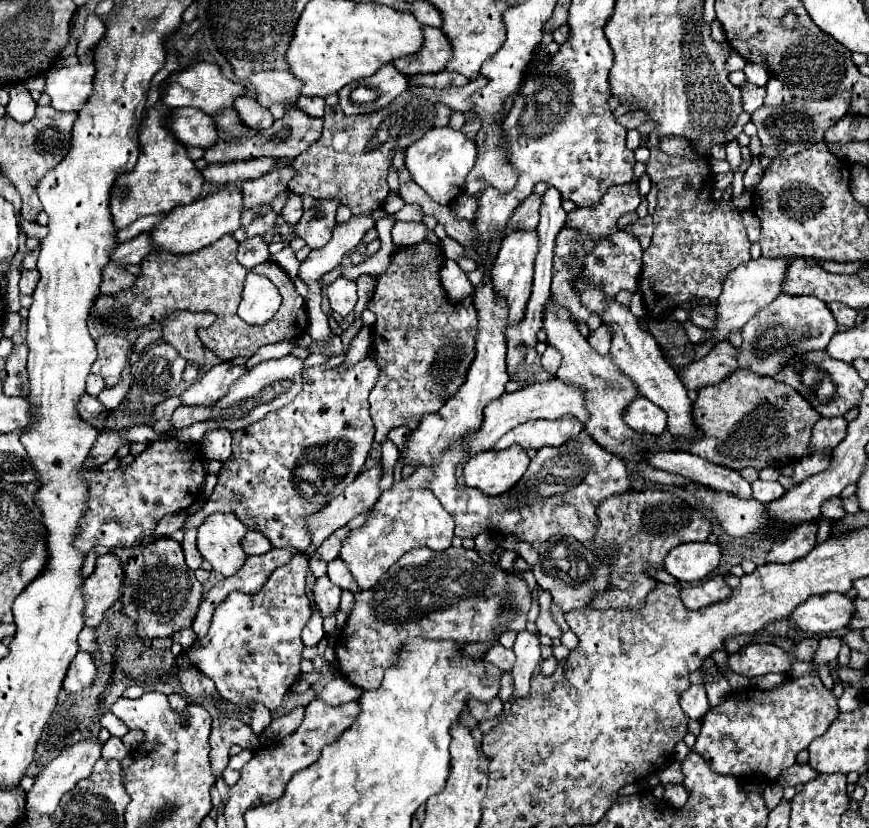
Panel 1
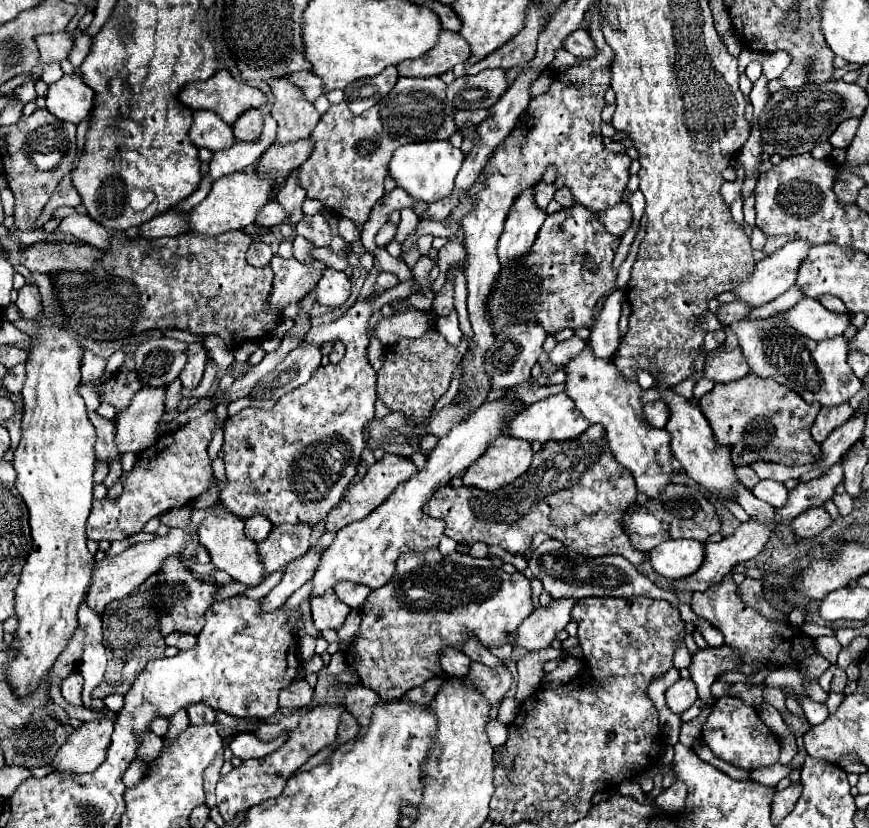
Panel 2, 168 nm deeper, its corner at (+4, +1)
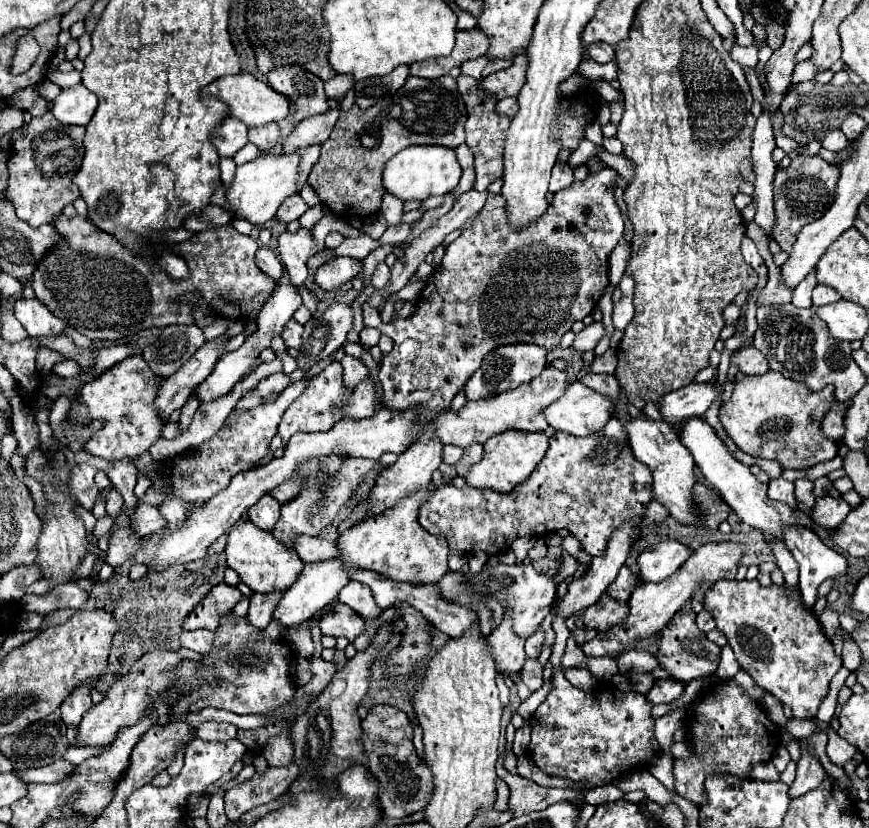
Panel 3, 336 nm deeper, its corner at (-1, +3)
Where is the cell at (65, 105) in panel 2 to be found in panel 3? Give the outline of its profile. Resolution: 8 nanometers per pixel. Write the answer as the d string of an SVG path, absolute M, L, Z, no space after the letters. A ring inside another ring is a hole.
M83 83L67 87L53 99L51 113L65 125L87 125L95 113L97 97Z

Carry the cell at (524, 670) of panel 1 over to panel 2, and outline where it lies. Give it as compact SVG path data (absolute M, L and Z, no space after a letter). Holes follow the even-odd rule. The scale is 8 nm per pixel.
M552 599L550 605L534 609L518 629L518 645L528 651L550 647L556 633L570 623L570 611L576 603L576 599Z

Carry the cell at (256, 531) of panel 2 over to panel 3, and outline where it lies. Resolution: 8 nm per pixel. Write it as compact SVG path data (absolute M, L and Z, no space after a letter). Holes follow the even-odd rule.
M271 495L261 497L247 513L249 513L249 521L253 525L257 525L259 529L265 531L273 531L273 525L279 521L279 501L273 499Z

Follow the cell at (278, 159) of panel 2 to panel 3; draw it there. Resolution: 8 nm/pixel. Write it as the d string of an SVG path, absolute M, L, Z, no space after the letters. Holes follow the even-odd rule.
M329 109L329 111L321 113L321 115L307 117L305 121L301 121L293 129L293 133L287 139L283 139L281 155L295 153L301 147L325 143L329 139L329 135L331 135L331 129L333 129L337 117L339 117L339 109Z

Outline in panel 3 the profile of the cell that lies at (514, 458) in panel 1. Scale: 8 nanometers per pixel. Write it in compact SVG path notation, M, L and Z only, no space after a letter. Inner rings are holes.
M505 431L501 435L493 435L483 447L485 455L479 463L475 463L465 475L467 485L479 489L495 489L499 493L509 493L509 489L527 481L527 477L535 471L547 451L545 433L521 433L521 431Z

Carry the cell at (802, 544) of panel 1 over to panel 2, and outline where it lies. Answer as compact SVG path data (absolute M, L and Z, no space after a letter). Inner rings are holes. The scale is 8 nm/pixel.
M814 507L810 511L804 511L804 515L798 515L792 521L794 533L798 537L814 537L820 535L828 525L832 523L832 517L824 507Z

